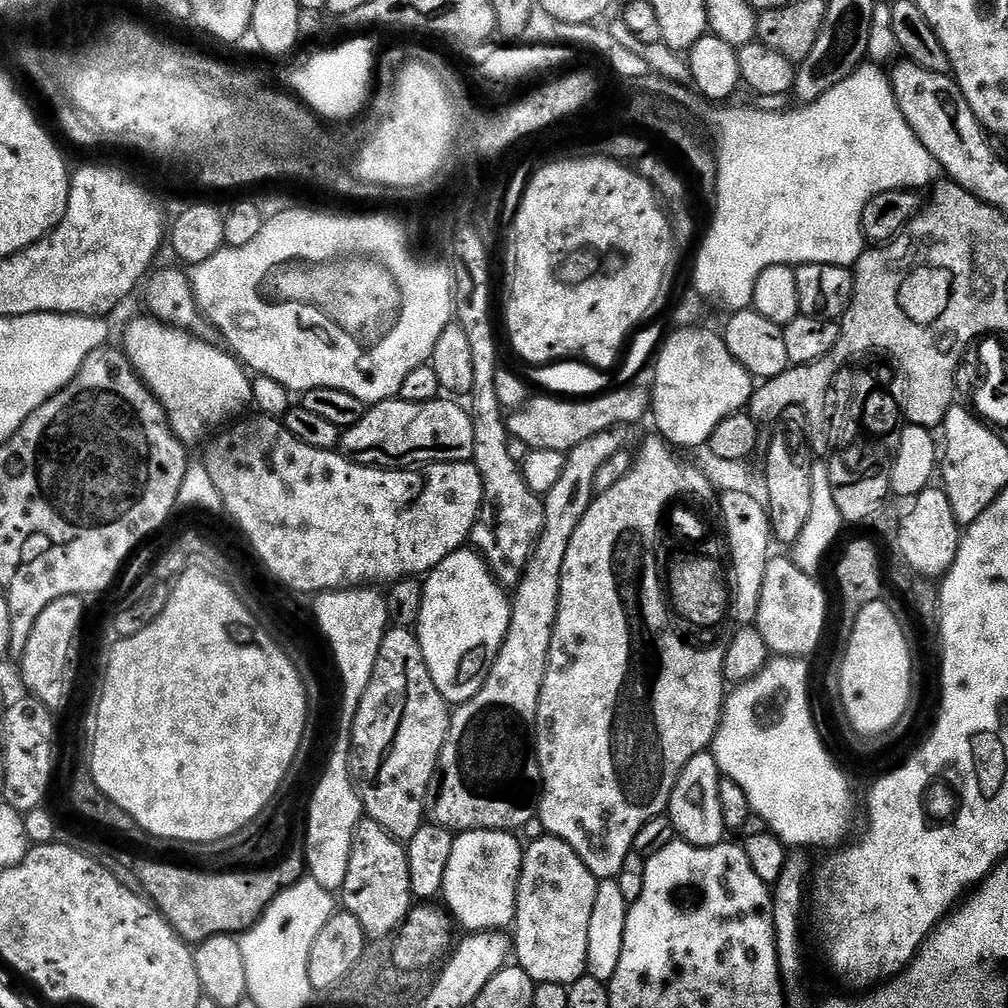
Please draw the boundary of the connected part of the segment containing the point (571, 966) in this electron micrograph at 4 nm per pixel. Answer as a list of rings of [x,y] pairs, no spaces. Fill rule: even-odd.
[[[540,834],[532,845],[524,848],[524,861],[516,891],[514,960],[536,984],[558,983],[570,986],[586,975],[586,946],[590,946],[590,914],[594,911],[597,883],[596,876],[590,874],[586,862],[574,854],[566,841],[556,836]]]

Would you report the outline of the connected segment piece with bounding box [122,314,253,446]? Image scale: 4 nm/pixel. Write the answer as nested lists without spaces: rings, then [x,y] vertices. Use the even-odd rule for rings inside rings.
[[[142,314],[125,326],[122,351],[132,371],[156,395],[168,414],[174,435],[185,445],[207,441],[217,430],[235,421],[247,404],[253,403],[252,380],[245,365],[231,351],[207,345],[191,333],[148,314]]]

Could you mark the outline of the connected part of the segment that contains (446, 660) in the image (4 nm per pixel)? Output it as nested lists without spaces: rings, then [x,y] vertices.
[[[465,546],[459,552],[451,552],[438,567],[427,573],[423,581],[424,597],[420,619],[414,628],[420,638],[430,678],[434,678],[434,686],[438,686],[442,698],[452,706],[465,705],[470,698],[474,698],[474,694],[478,694],[478,690],[484,685],[484,679],[492,669],[496,655],[500,652],[500,647],[504,644],[512,617],[509,593],[506,594],[500,589],[500,584],[492,577],[487,562],[470,549],[471,547]]]

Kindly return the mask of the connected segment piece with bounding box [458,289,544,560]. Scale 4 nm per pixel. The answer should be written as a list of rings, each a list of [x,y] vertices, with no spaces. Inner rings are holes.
[[[487,290],[477,295],[473,292],[461,295],[458,300],[458,323],[466,330],[466,339],[470,342],[470,354],[474,358],[474,386],[470,393],[470,411],[474,422],[474,454],[471,463],[475,464],[484,479],[487,492],[486,500],[489,505],[496,507],[496,556],[500,560],[512,560],[515,556],[527,557],[531,553],[540,532],[544,529],[544,501],[537,493],[532,492],[524,480],[524,474],[518,460],[512,457],[508,449],[510,437],[506,423],[506,412],[500,402],[498,375],[496,376],[496,332],[492,329],[492,311],[494,305],[487,298]]]

